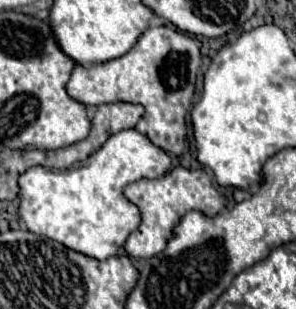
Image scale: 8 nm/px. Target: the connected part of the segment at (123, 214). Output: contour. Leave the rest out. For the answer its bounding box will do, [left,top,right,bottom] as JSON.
[19,130,171,260]

